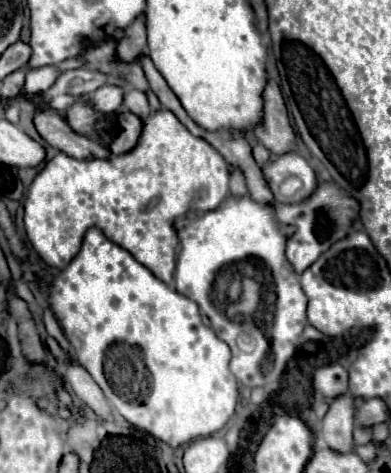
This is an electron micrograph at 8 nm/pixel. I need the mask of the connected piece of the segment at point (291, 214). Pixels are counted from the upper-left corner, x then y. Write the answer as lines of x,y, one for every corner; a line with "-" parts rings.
322,183
308,201
302,201
298,205
272,203
272,209
280,225
294,227
294,233
286,243
286,259
290,261
296,275
302,275
302,271
306,271
306,267
310,267
310,263
314,263
314,259
318,259
318,255
322,255
332,243
344,239
352,229
350,221
358,217
358,201
346,195
342,197
336,185
328,183

